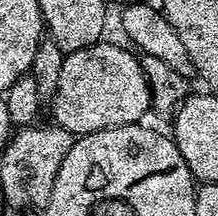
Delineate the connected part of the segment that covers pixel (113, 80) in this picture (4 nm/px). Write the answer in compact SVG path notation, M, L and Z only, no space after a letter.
M106 41L80 48L63 60L60 82L52 99L53 121L69 134L81 136L113 126L133 126L150 108L150 88L139 55L125 45L113 46Z

